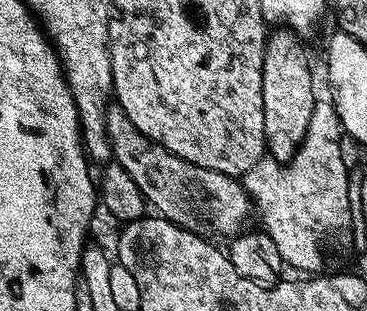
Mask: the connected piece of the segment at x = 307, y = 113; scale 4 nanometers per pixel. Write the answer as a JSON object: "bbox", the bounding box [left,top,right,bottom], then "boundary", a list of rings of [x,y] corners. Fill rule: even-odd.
{"bbox":[262,31,316,162],"boundary":[[[274,31],[266,37],[266,49],[262,59],[264,134],[266,152],[273,159],[285,162],[292,159],[294,152],[302,144],[304,134],[308,130],[308,122],[312,118],[316,93],[314,80],[310,77],[310,60],[302,49],[303,41],[293,31]]]}

